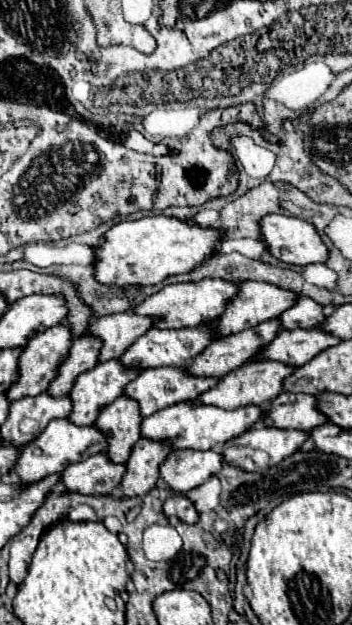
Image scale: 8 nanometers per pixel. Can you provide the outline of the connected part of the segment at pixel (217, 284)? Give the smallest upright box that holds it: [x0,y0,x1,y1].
[133,279,239,329]

